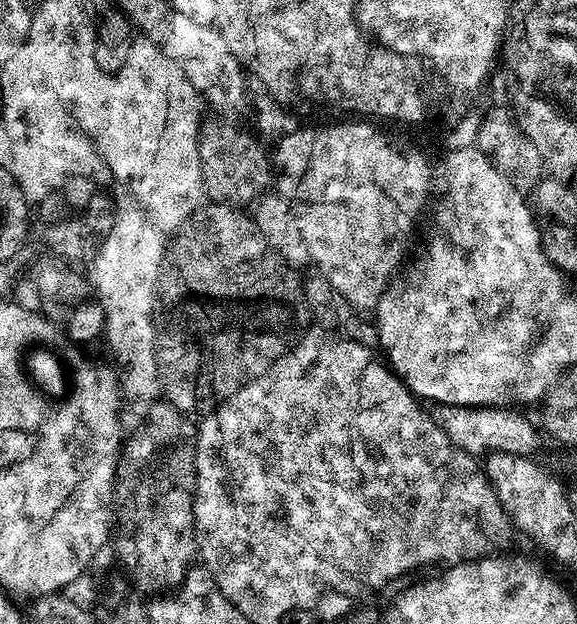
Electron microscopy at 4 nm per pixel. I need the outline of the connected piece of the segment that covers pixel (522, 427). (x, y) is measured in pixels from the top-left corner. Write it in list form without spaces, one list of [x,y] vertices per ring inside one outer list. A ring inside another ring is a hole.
[[[437,407],[433,411],[431,418],[442,430],[444,437],[456,450],[470,456],[479,457],[493,450],[511,453],[517,457],[531,457],[535,455],[534,452],[540,447],[543,439],[538,426],[513,407]]]

